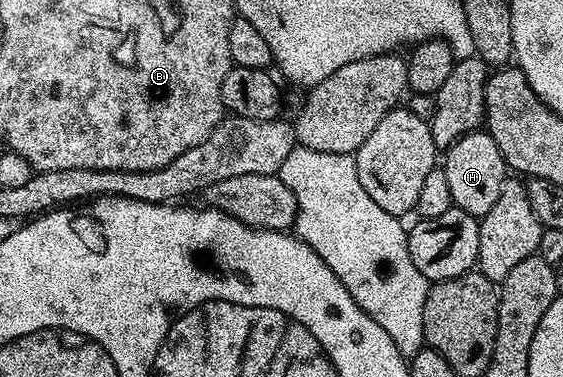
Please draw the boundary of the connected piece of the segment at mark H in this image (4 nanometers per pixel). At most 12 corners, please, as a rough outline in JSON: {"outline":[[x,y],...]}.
{"outline":[[486,131],[448,146],[442,168],[453,206],[477,219],[506,180]]}

